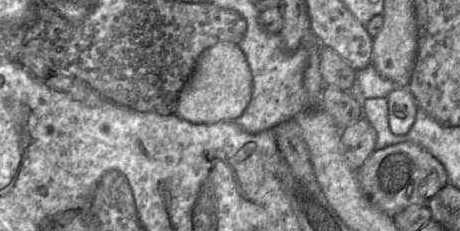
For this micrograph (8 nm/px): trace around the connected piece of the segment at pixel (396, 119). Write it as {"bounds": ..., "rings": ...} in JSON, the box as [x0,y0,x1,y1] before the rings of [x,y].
{"bounds":[387,87,419,135],"rings":[[[397,87],[387,96],[389,128],[395,135],[409,132],[415,122],[419,108],[412,92],[405,87]]]}

